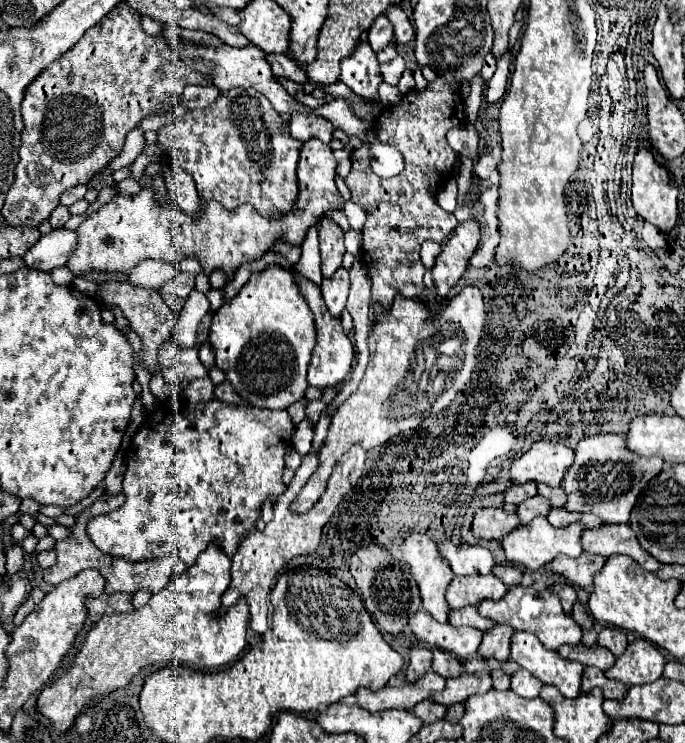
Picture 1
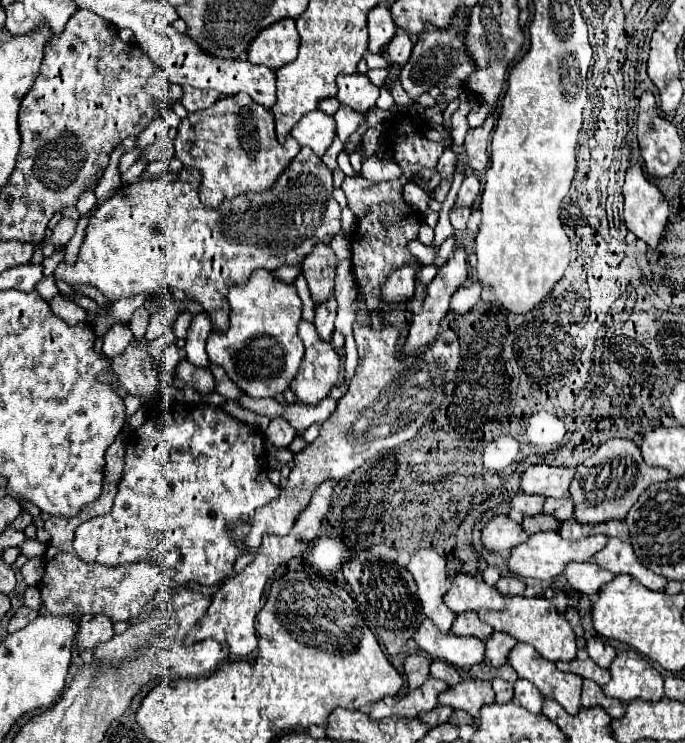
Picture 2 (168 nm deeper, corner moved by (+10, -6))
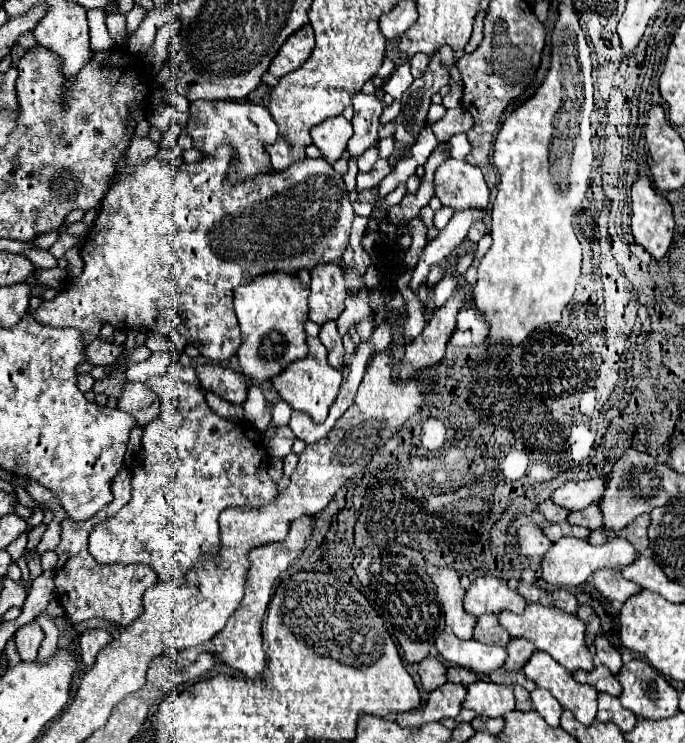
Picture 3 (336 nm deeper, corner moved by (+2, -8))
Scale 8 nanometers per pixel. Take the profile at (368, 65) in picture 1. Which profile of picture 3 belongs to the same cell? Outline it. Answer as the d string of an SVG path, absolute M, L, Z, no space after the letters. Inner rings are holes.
M362 92L354 96L354 118L352 118L354 136L348 142L350 158L358 158L360 154L378 144L380 114L382 114L382 102L376 96L366 96Z

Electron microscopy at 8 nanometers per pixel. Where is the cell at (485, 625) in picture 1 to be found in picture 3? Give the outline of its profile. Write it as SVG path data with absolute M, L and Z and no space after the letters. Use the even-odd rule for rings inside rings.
M482 614L478 618L474 638L484 644L496 644L496 646L506 646L510 642L510 634L500 626L496 614Z

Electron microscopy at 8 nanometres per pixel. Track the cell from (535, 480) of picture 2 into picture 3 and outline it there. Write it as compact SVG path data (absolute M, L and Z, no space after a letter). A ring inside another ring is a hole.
M590 478L586 482L568 482L554 492L552 502L568 510L582 510L590 504L600 504L604 498L604 488L606 488L606 478Z

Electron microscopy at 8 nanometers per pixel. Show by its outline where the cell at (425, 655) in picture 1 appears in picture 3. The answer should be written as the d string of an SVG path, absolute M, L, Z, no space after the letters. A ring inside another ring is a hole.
M426 658L418 664L418 674L420 674L420 682L422 688L426 692L432 692L436 688L440 688L442 684L446 684L446 666L438 660L438 658Z

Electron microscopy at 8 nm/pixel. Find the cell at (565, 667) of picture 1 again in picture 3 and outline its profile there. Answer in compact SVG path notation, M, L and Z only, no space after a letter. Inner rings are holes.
M536 650L524 666L524 674L528 680L536 682L536 686L542 686L554 694L562 708L570 710L578 722L584 726L594 724L598 690L578 684L564 666L552 660L550 654Z

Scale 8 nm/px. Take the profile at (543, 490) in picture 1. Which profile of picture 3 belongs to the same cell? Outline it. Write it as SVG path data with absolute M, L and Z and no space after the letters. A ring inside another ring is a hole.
M592 504L590 508L584 508L582 512L572 512L572 514L570 514L570 524L586 526L586 528L590 528L590 530L604 528L604 518L602 518L600 506Z

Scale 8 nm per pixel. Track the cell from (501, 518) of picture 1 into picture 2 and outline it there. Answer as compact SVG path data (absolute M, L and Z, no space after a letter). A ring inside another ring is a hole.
M494 516L484 528L482 528L482 544L486 550L490 552L498 552L504 554L508 552L512 546L518 546L522 542L526 542L528 534L522 530L522 526L514 520L510 520L508 516Z

